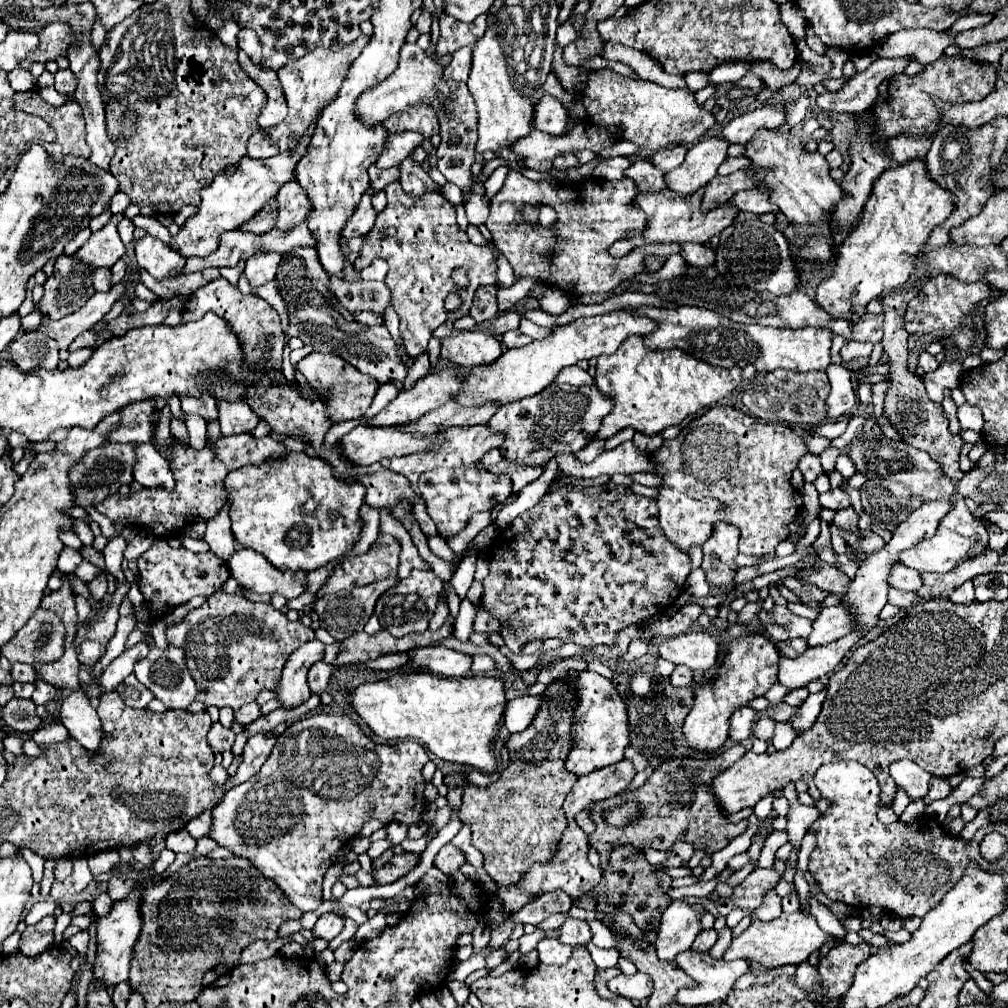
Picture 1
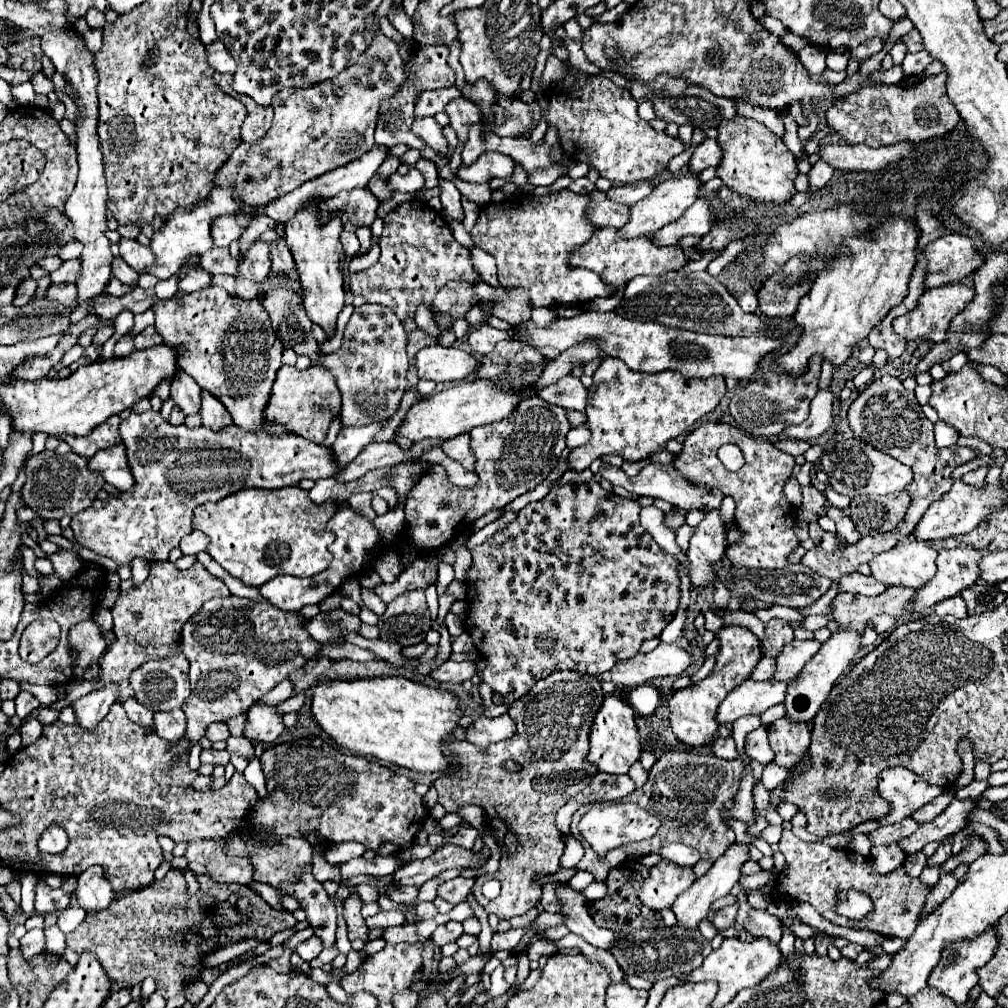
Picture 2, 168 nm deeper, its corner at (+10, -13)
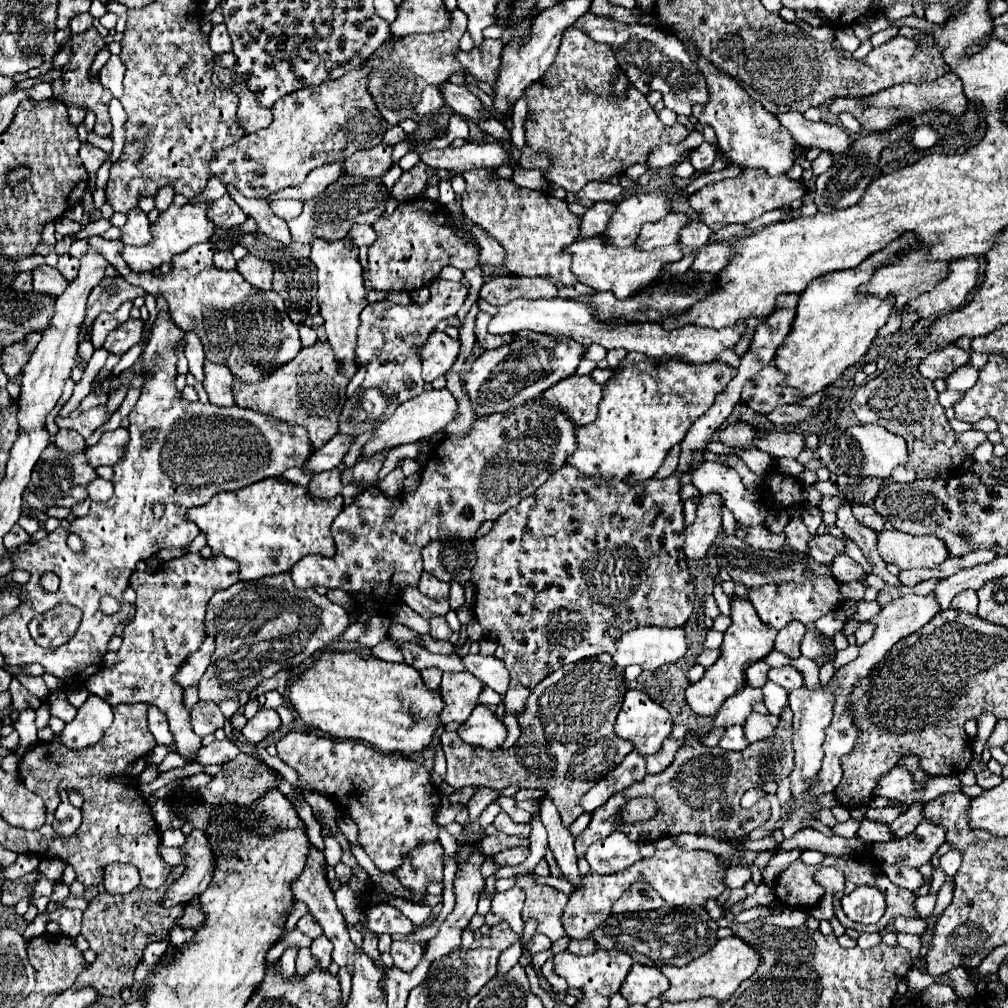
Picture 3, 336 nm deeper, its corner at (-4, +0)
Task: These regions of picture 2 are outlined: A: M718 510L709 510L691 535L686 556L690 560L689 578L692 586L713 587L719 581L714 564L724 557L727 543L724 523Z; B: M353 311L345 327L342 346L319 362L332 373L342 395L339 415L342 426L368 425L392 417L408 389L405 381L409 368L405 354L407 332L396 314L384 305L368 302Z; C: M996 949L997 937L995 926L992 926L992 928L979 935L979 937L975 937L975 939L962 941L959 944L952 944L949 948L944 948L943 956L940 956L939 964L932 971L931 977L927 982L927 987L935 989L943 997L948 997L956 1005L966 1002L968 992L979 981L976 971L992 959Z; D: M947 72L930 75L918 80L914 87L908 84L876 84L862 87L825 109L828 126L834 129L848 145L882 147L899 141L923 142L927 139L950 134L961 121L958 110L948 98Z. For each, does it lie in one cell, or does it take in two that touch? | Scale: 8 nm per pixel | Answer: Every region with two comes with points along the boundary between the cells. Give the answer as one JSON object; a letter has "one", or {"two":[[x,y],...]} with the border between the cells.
{"A":"one","B":"one","C":"one","D":"one"}

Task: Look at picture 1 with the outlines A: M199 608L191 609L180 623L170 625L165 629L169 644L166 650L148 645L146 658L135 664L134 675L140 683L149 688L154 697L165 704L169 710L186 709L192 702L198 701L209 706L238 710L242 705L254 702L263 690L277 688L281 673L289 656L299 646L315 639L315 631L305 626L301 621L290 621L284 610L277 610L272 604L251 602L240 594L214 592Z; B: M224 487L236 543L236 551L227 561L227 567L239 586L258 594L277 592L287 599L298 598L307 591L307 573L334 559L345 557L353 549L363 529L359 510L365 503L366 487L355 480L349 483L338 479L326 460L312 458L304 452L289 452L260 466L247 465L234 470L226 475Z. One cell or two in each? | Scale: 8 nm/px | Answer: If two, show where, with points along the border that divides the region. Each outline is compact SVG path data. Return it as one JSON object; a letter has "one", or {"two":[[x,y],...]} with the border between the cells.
{"A":{"two":[[169,645],[179,647],[185,656],[186,666],[196,686],[195,700]]},"B":{"two":[[236,544],[254,549],[279,569],[303,570],[306,573]]}}

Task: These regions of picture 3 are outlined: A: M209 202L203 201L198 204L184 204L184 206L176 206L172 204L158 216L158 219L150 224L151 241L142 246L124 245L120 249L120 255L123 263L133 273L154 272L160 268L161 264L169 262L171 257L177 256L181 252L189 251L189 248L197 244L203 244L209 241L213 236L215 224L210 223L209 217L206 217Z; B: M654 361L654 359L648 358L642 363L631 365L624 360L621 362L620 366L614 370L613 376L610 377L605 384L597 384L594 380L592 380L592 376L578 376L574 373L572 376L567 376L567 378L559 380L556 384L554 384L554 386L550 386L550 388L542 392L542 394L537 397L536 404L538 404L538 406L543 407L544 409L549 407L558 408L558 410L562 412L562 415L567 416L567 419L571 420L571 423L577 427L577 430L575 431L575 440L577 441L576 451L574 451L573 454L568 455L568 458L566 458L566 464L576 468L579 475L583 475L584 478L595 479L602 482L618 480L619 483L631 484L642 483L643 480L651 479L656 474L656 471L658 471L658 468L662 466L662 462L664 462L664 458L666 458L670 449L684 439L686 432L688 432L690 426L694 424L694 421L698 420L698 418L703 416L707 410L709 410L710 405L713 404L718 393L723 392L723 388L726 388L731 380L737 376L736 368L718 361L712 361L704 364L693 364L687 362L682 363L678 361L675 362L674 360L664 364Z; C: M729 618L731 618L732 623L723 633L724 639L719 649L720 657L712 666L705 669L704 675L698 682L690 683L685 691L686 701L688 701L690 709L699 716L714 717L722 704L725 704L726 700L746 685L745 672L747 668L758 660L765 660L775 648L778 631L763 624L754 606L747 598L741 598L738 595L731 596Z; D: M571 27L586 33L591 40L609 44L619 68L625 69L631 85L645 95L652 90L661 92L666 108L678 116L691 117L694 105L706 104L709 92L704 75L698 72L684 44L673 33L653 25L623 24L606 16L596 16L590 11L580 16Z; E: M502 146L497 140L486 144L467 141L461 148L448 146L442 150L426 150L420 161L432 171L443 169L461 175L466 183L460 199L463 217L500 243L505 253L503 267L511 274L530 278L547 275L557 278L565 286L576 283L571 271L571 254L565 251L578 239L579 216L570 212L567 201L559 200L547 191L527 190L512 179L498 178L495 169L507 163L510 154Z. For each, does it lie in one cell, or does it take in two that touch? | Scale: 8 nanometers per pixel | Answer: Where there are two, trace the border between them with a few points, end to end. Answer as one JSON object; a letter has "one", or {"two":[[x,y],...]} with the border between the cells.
{"A":"one","B":{"two":[[605,384],[598,404],[596,418],[590,423],[577,427]]},"C":"one","D":"one","E":{"two":[[494,169],[489,167],[470,168],[460,174]]}}

